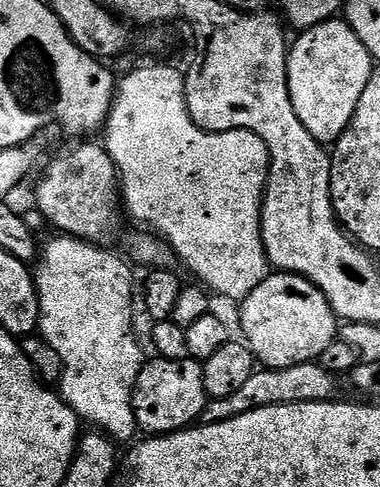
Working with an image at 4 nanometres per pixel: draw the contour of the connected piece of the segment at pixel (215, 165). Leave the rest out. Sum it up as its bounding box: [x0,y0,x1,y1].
[103,65,271,303]

